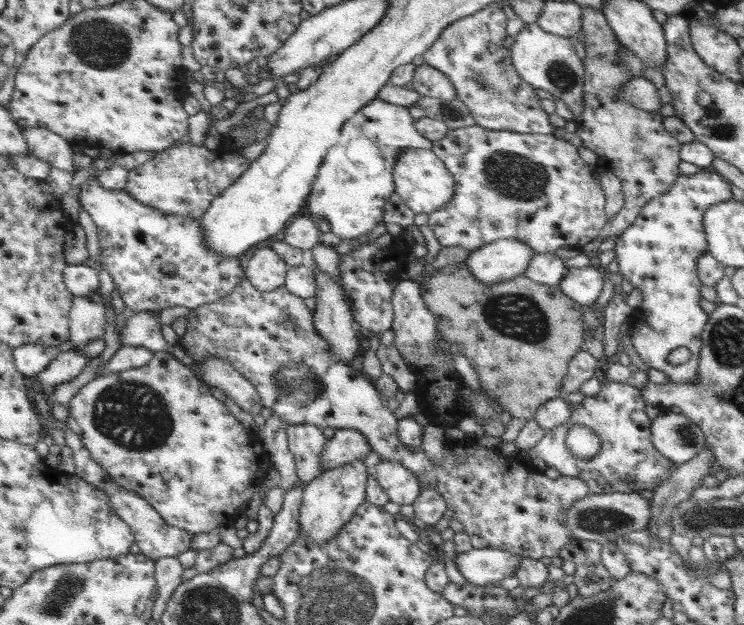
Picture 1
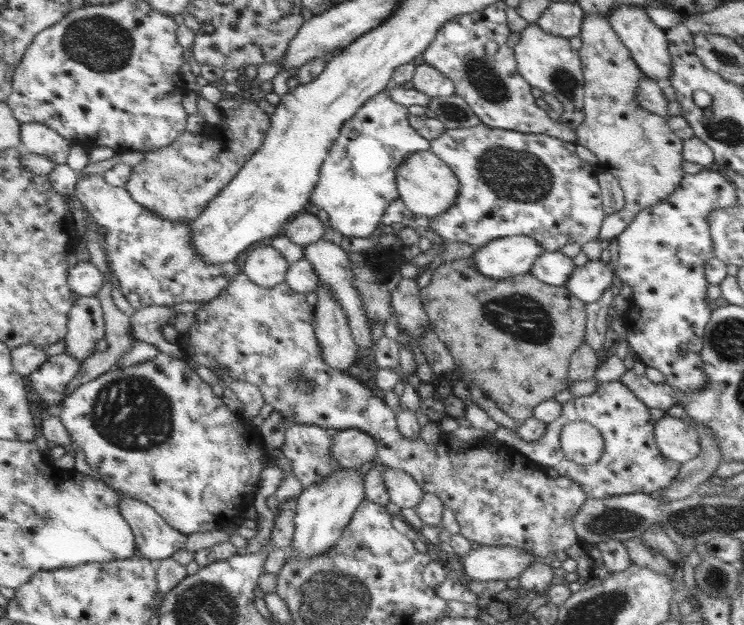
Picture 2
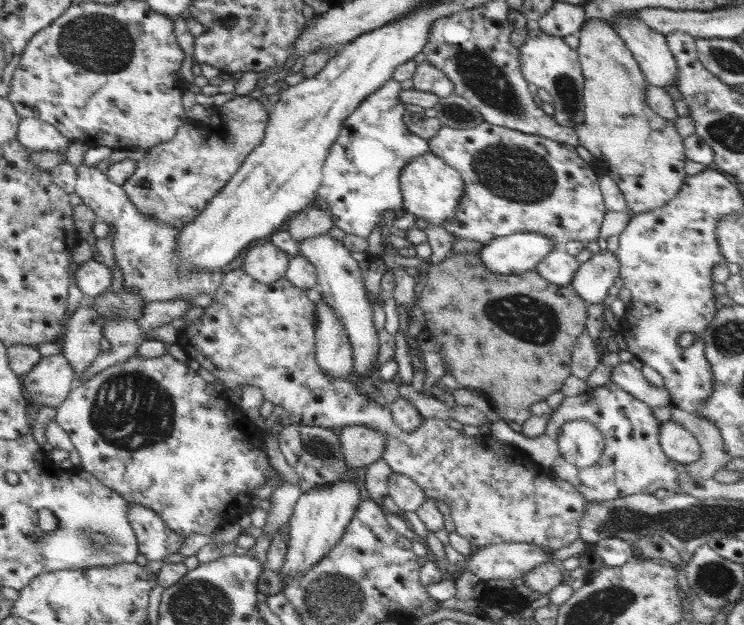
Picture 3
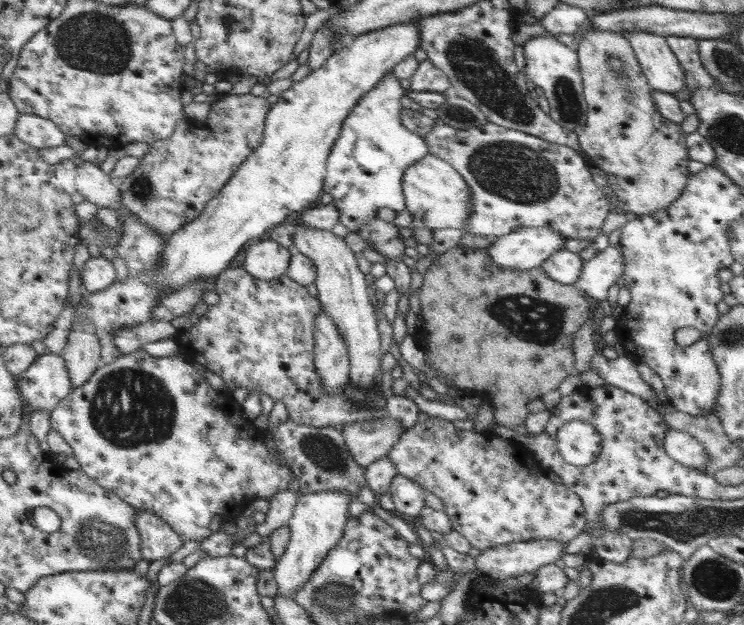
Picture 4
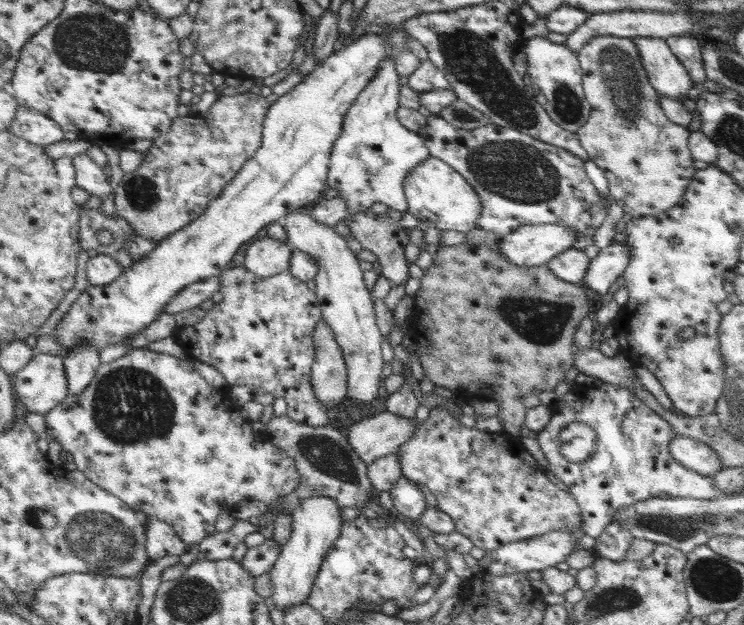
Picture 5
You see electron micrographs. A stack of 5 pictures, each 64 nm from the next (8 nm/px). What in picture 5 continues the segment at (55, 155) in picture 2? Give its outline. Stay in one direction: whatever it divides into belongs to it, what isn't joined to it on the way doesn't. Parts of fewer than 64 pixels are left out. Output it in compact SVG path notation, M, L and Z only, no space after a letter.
M19 106L17 116L9 130L11 134L27 138L29 142L41 144L45 148L63 140L63 128L59 126L59 122L31 106Z

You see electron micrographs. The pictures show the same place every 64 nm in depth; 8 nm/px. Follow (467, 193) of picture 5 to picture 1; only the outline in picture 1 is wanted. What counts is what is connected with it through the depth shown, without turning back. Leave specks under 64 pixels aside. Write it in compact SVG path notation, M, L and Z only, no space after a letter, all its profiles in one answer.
M429 148L429 150L407 150L397 166L395 166L395 182L397 194L407 204L413 214L435 214L455 196L455 178L449 174L445 162Z

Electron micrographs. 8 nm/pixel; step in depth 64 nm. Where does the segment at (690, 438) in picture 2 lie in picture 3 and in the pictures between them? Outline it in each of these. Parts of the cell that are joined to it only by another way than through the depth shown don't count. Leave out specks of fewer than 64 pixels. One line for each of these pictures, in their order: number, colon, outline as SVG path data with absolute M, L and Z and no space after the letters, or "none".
3: M663 422L661 430L659 430L659 444L661 444L665 456L671 458L671 462L675 462L675 464L689 466L689 464L701 460L699 442L675 422Z

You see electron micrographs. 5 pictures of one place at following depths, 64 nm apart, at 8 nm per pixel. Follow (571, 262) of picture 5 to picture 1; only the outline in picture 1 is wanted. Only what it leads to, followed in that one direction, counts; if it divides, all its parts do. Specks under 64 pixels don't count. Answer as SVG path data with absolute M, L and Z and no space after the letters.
M535 254L531 258L531 264L525 270L525 276L547 286L559 286L565 272L569 270L565 266L567 260L557 258L555 254Z

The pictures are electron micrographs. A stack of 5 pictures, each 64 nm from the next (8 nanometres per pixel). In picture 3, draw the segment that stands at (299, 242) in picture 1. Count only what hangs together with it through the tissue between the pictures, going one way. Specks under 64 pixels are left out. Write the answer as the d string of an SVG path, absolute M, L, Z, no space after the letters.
M309 206L307 210L303 210L295 218L291 218L285 228L289 228L293 238L297 242L301 242L307 236L321 236L321 234L329 232L333 226L337 226L335 214L329 208L321 210L319 206Z

